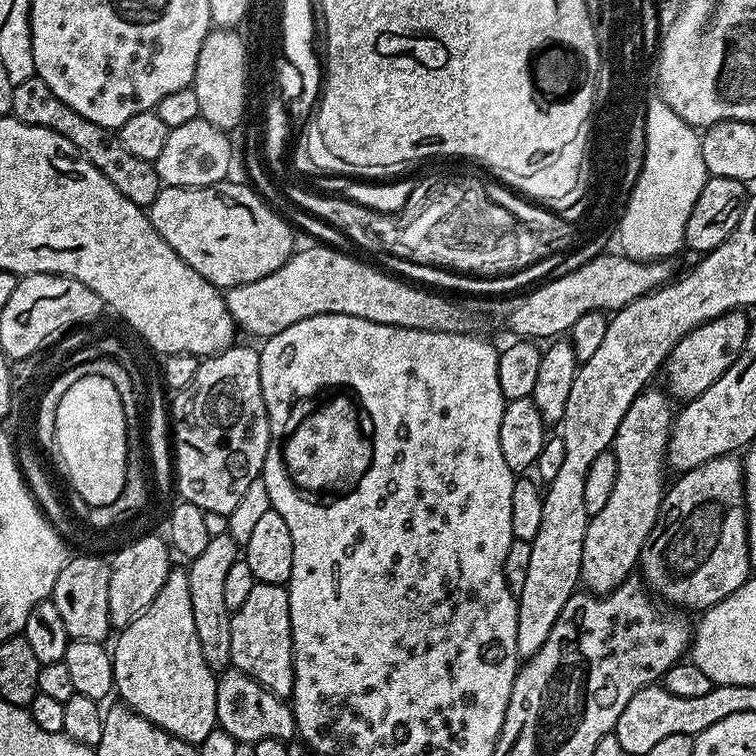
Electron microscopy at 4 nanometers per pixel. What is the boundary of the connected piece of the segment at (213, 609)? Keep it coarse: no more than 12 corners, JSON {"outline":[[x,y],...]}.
{"outline":[[228,534],[189,563],[194,626],[203,658],[231,665],[232,615],[223,597],[240,558]]}

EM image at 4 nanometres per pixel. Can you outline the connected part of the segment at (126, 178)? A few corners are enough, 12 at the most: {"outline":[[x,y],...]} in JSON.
{"outline":[[40,76],[15,85],[10,112],[70,138],[138,207],[162,185],[113,129],[66,106]]}

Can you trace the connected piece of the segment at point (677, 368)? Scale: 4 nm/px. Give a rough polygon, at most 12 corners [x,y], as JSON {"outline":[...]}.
{"outline":[[740,310],[690,330],[662,377],[677,401],[698,398],[730,366],[748,337]]}

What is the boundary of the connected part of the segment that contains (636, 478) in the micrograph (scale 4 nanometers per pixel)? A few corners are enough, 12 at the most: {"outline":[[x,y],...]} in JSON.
{"outline":[[655,386],[618,426],[618,479],[588,517],[580,584],[633,575],[666,491],[673,401]]}

